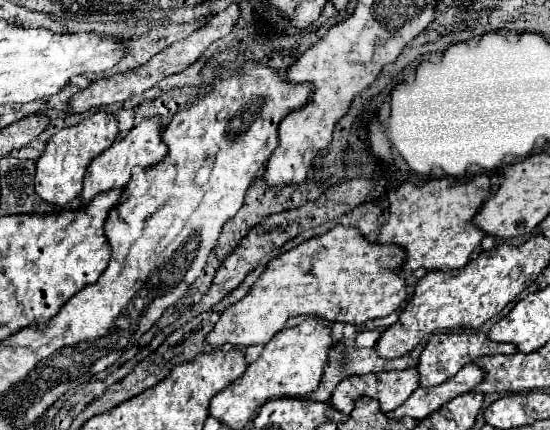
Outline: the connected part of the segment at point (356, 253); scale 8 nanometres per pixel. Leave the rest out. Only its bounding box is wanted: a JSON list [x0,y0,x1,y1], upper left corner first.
[205,225,407,349]

